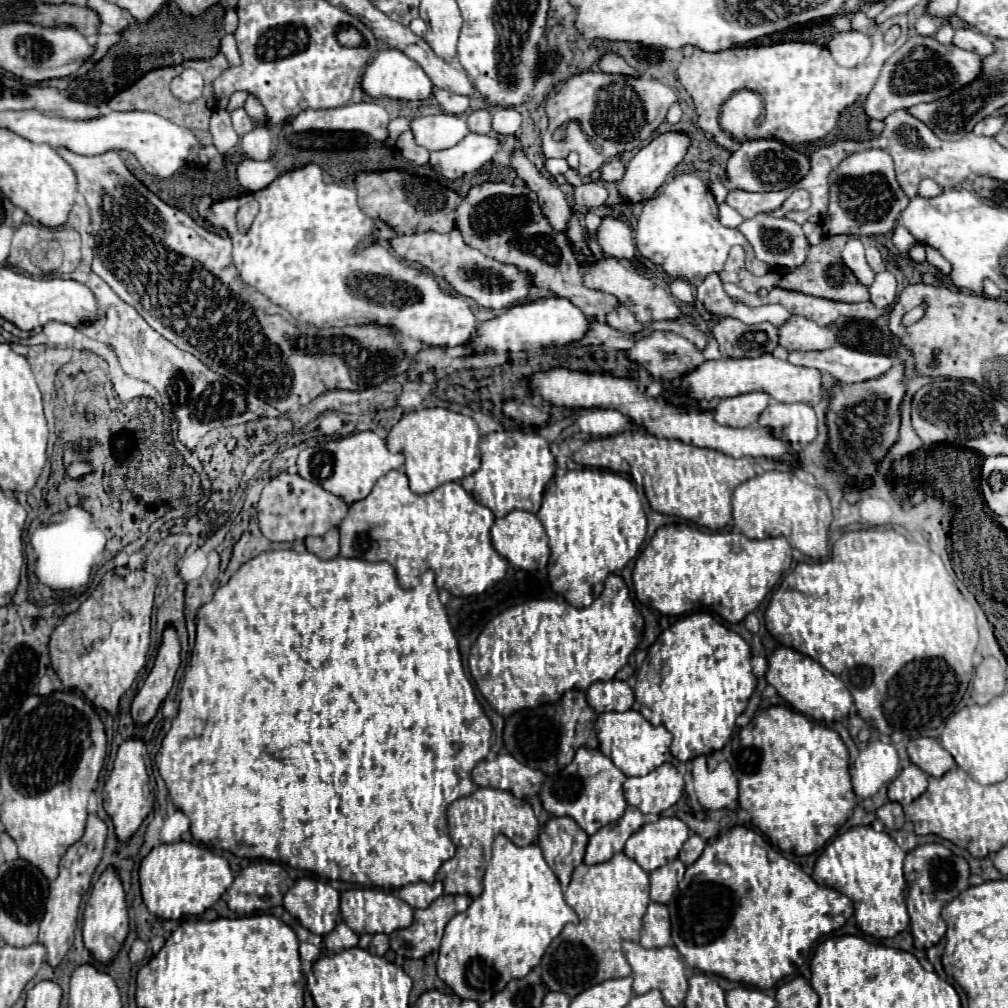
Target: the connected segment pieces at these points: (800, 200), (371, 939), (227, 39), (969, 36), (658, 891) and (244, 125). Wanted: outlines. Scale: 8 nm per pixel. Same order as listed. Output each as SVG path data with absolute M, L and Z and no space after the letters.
M796 189L796 191L784 201L784 205L782 205L778 211L774 211L774 215L778 217L778 213L804 211L804 209L808 209L808 207L810 207L810 195L808 195L804 189Z
M376 933L376 935L362 935L360 937L360 943L358 943L362 949L374 953L374 955L384 955L388 951L388 935L384 933Z
M224 35L224 37L222 37L222 47L220 47L220 51L224 53L224 57L228 59L230 65L240 65L240 63L242 63L240 53L238 53L238 49L236 49L236 41L234 41L232 35Z
M956 29L954 45L958 45L960 49L974 51L974 53L978 53L982 57L990 55L994 51L994 45L992 45L990 37L986 37L984 33L978 33L974 29Z
M676 859L676 861L666 863L664 867L658 867L656 871L652 871L650 873L650 885L652 885L650 897L652 897L652 901L668 903L678 887L678 883L684 877L684 869L686 869L686 865L680 859Z
M237 109L231 113L231 121L234 127L234 130L242 136L243 134L247 133L248 131L252 130L256 123L248 117L247 113L244 109Z

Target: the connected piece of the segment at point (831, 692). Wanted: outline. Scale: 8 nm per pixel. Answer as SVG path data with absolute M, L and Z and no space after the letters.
M778 647L772 655L768 655L766 681L772 683L780 697L784 697L796 711L814 721L840 721L848 715L852 707L852 695L846 685L828 669L824 669L818 661L798 653L792 647Z

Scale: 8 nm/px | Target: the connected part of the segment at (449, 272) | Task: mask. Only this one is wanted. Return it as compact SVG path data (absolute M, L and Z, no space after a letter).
M454 227L450 233L438 233L438 231L426 231L426 233L414 233L414 235L398 235L390 239L390 247L394 253L410 263L420 263L428 271L432 271L436 277L442 277L450 283L450 287L462 295L474 299L478 305L488 309L506 309L510 305L518 305L528 299L528 293L532 289L530 273L518 269L516 265L502 265L490 257L484 257L478 253L478 249L470 249L462 241L462 233Z

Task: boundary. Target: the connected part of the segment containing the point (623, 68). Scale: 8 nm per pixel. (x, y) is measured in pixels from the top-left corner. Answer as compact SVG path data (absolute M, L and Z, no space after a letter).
M606 53L598 59L598 67L600 71L606 73L620 73L620 75L636 75L636 71L622 59L622 55L618 53Z

